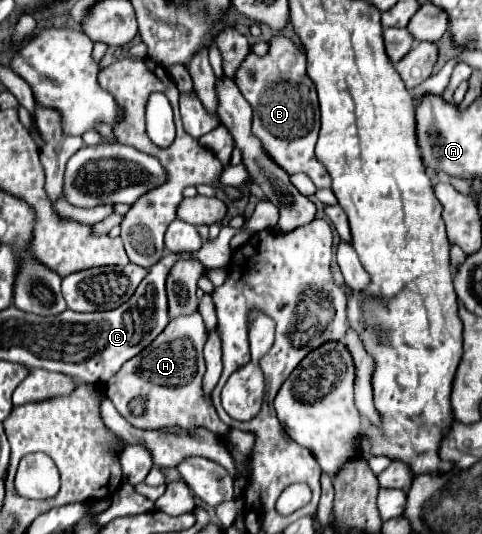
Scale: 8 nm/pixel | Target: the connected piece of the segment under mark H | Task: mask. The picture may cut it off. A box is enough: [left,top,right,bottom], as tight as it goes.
[106,313,228,439]

